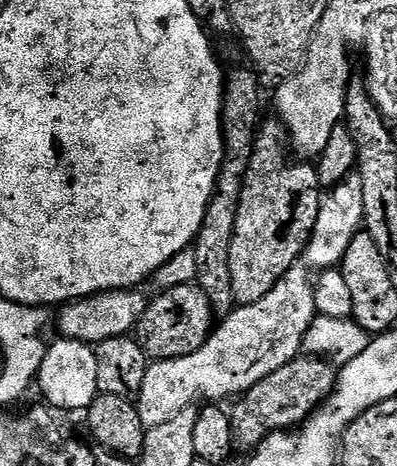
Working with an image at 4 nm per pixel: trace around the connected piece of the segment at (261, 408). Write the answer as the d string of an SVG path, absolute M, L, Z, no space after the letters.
M300 356L285 364L285 368L277 368L277 372L245 391L235 407L230 407L234 445L249 450L271 434L298 427L333 392L336 377L336 367L322 356Z

